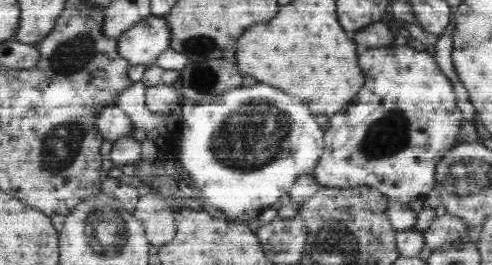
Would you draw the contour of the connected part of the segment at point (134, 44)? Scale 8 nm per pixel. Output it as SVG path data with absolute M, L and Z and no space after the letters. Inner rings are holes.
M149 16L126 29L118 38L120 56L130 65L149 65L170 48L172 30L164 16Z

